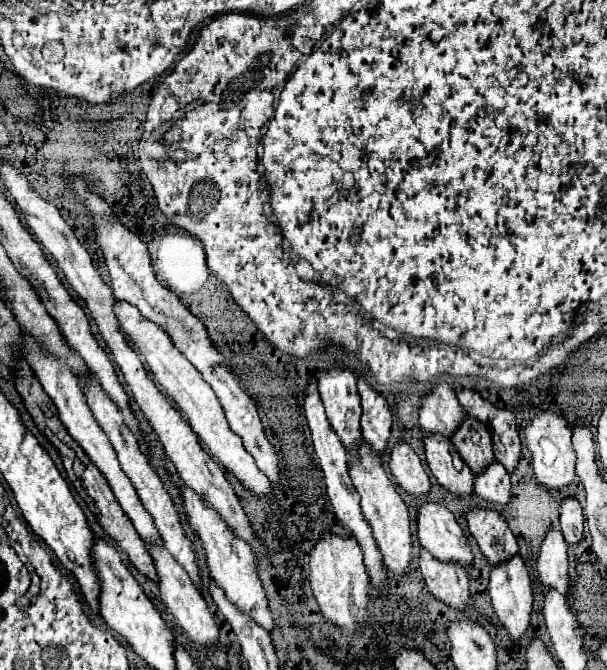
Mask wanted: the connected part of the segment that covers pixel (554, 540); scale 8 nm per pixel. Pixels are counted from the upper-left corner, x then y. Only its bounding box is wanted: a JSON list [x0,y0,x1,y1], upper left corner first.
[536,529,568,595]

